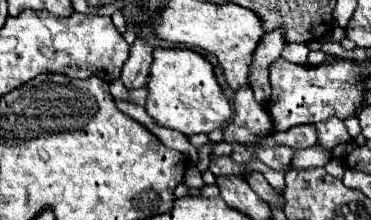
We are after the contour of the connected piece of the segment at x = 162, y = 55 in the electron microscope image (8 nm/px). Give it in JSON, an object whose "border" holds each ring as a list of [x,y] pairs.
{"border":[[[158,47],[154,49],[152,57],[154,61],[150,67],[150,81],[146,85],[146,113],[158,125],[190,137],[194,133],[210,133],[230,121],[232,107],[212,73],[212,65],[202,55],[188,49]]]}

